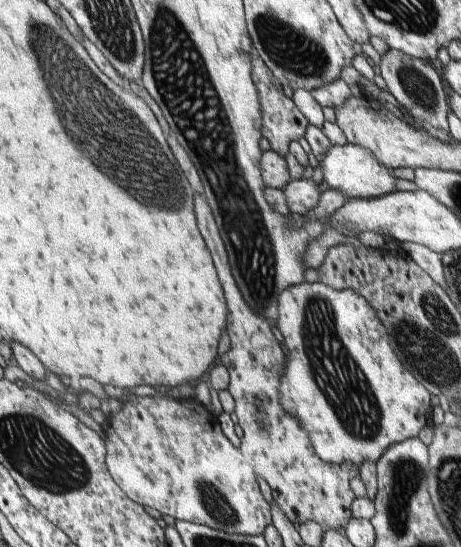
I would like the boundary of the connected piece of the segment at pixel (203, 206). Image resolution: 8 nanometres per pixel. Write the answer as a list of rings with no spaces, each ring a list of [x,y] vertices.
[[[197,193],[195,196],[195,209],[197,210],[198,225],[202,235],[209,246],[210,253],[213,254],[214,265],[217,266],[218,273],[226,293],[226,299],[229,302],[230,325],[227,329],[231,348],[225,353],[219,362],[223,363],[230,371],[230,393],[234,396],[236,403],[236,415],[239,425],[243,430],[243,436],[240,439],[241,452],[244,454],[247,463],[255,471],[257,477],[264,479],[272,491],[272,499],[276,505],[286,513],[292,523],[305,524],[306,521],[316,521],[322,525],[324,531],[337,531],[339,527],[346,527],[351,520],[350,503],[355,498],[350,489],[349,482],[358,478],[358,465],[346,463],[336,465],[324,461],[318,457],[314,443],[310,441],[310,433],[300,425],[300,421],[290,415],[282,407],[282,377],[286,375],[286,365],[289,364],[289,357],[284,354],[282,341],[279,334],[274,331],[269,321],[265,317],[260,317],[254,313],[254,308],[250,307],[245,297],[242,297],[241,289],[238,287],[236,278],[233,274],[233,268],[230,265],[228,250],[225,241],[222,239],[221,229],[218,227],[214,211],[210,207],[208,197],[205,193]]]

